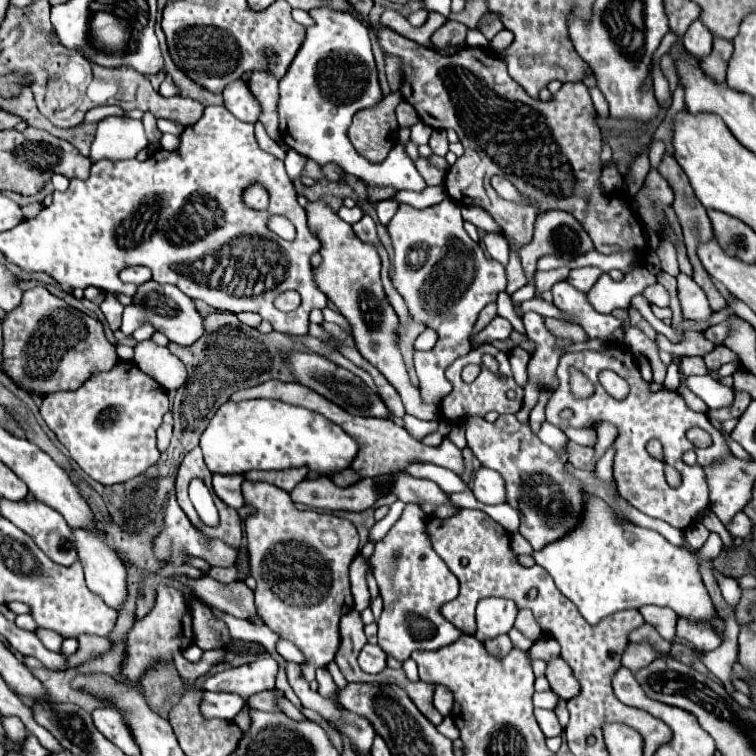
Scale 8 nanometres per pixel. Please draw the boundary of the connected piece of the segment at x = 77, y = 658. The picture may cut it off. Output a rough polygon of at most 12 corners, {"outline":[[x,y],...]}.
{"outline":[[79,636],[69,668],[113,650],[115,642],[101,636]]}

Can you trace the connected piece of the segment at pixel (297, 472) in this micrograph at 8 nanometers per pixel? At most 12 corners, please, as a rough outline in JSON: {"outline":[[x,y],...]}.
{"outline":[[307,468],[251,470],[247,480],[275,484],[287,492],[305,476]]}

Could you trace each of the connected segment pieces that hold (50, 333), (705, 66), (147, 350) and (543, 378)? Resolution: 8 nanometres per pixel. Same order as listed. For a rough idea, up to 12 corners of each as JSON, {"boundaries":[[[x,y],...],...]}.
{"boundaries":[[[27,290],[3,318],[3,372],[77,390],[117,360],[103,324]],[[713,40],[713,52],[701,62],[701,70],[717,84],[727,80],[727,62],[733,44]],[[137,342],[133,360],[167,392],[187,380],[167,346]],[[536,313],[522,317],[537,350],[527,364],[525,402],[535,408],[541,392],[555,392],[557,340]]]}

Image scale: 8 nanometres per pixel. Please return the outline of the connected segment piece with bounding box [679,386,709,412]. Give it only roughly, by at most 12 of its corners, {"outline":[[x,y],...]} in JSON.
{"outline":[[679,388],[687,406],[697,412],[707,412],[707,404],[687,388]]}

